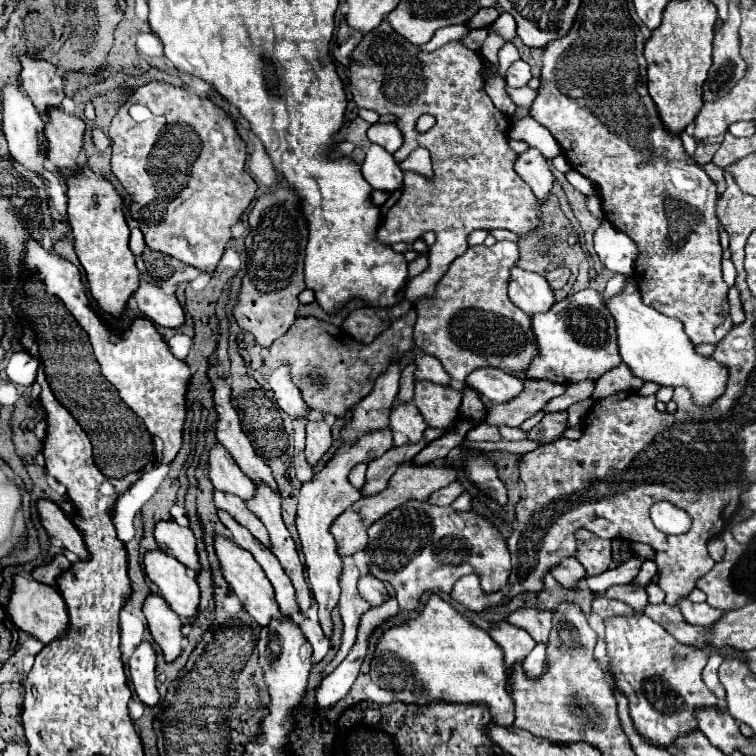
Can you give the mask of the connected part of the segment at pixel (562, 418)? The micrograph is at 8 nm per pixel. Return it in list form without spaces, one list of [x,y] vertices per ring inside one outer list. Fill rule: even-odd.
[[[566,411],[548,413],[548,415],[542,417],[542,421],[538,425],[534,425],[528,431],[528,441],[536,441],[540,445],[548,445],[548,443],[560,439],[562,431],[566,429],[566,423],[568,423],[568,413]]]

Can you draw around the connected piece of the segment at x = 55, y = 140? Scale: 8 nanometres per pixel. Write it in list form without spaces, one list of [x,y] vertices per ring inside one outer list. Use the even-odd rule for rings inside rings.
[[[52,109],[52,113],[48,113],[48,117],[44,119],[44,137],[48,141],[46,145],[46,159],[58,167],[60,171],[64,169],[72,169],[76,165],[76,161],[82,159],[82,135],[84,135],[84,121],[78,119],[76,115],[66,113],[64,109]]]

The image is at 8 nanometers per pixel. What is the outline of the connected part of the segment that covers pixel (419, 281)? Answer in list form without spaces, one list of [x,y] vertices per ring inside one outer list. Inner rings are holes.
[[[382,21],[372,33],[364,35],[364,39],[356,45],[352,59],[350,59],[350,87],[352,95],[358,107],[372,109],[378,115],[394,115],[396,125],[404,137],[404,145],[394,153],[394,161],[402,163],[414,149],[424,147],[430,151],[432,165],[434,165],[434,181],[432,185],[424,187],[404,187],[408,193],[426,193],[426,199],[414,199],[408,195],[408,199],[400,199],[394,207],[390,207],[386,215],[384,227],[378,231],[378,239],[386,245],[390,243],[414,243],[420,239],[422,233],[432,231],[436,235],[436,243],[432,245],[428,259],[430,267],[411,279],[406,289],[408,303],[414,303],[416,297],[426,297],[434,293],[434,287],[438,279],[448,271],[450,263],[462,255],[468,245],[466,237],[474,229],[508,229],[514,233],[530,233],[542,227],[542,221],[538,217],[538,205],[532,189],[528,189],[528,183],[524,183],[516,171],[514,171],[514,159],[516,153],[508,147],[506,135],[510,127],[510,119],[502,115],[490,101],[490,97],[484,91],[484,79],[478,73],[482,69],[480,55],[476,51],[466,49],[460,41],[450,41],[444,47],[436,49],[434,53],[420,53],[416,45],[404,41],[400,35],[392,31],[388,21]],[[424,113],[430,113],[436,117],[436,125],[428,133],[418,133],[414,129],[416,119]]]

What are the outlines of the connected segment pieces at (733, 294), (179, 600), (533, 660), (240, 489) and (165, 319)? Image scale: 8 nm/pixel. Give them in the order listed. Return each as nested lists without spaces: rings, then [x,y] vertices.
[[[730,287],[730,293],[728,293],[728,299],[730,299],[730,317],[734,321],[734,325],[740,325],[744,323],[744,309],[742,309],[742,303],[740,303],[740,297],[738,297],[738,289],[736,287]]]
[[[146,551],[144,555],[146,577],[158,585],[160,595],[184,619],[192,619],[198,607],[200,589],[192,573],[180,565],[174,557],[168,557],[164,551]]]
[[[536,645],[530,651],[530,655],[522,663],[522,669],[524,669],[524,675],[530,677],[532,681],[538,681],[540,675],[544,675],[544,669],[546,669],[546,649],[544,649],[544,645]]]
[[[218,443],[212,445],[210,455],[208,455],[208,465],[210,465],[208,475],[216,489],[224,493],[236,493],[244,501],[248,501],[254,495],[252,481],[248,481],[246,473],[236,465],[236,461],[232,461],[228,453],[224,453],[222,445]]]
[[[140,281],[140,285],[136,287],[130,299],[134,301],[134,305],[140,309],[144,317],[148,317],[160,327],[176,329],[184,323],[184,311],[180,303],[176,301],[174,295],[164,293],[160,285]]]

